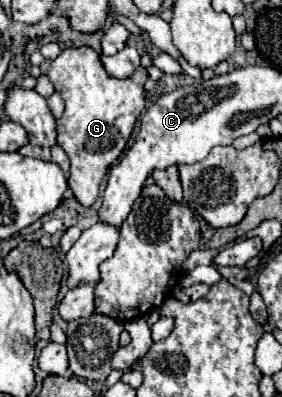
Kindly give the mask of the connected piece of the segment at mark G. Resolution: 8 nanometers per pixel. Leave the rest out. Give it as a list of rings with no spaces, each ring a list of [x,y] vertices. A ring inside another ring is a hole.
[[[90,46],[66,48],[56,60],[46,60],[40,68],[42,74],[54,82],[54,88],[66,102],[66,110],[56,124],[56,142],[66,150],[70,158],[68,186],[74,198],[88,208],[96,202],[98,186],[104,174],[126,148],[130,132],[134,130],[134,124],[144,110],[144,84],[148,80],[146,68],[140,66],[132,76],[124,80],[112,78],[106,74],[98,52]]]

